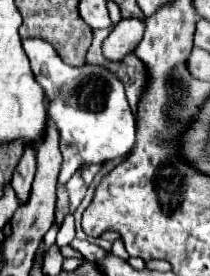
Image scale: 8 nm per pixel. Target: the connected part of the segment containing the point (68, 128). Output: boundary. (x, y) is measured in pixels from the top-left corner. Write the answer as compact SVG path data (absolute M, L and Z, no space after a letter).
M24 38L22 48L30 60L36 82L46 92L48 116L60 130L60 150L64 156L58 184L66 184L82 164L100 164L128 156L136 142L136 120L128 106L122 82L100 66L84 64L72 68L62 62L52 44L40 38Z

